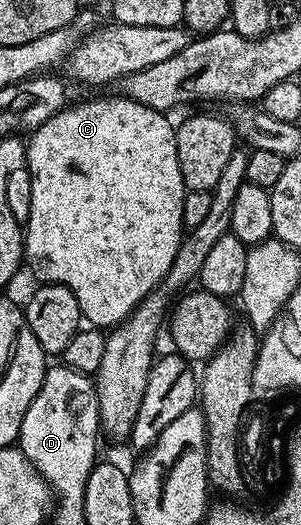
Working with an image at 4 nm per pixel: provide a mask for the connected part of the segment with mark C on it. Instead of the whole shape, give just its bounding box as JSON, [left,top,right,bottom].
[23,94,186,315]

